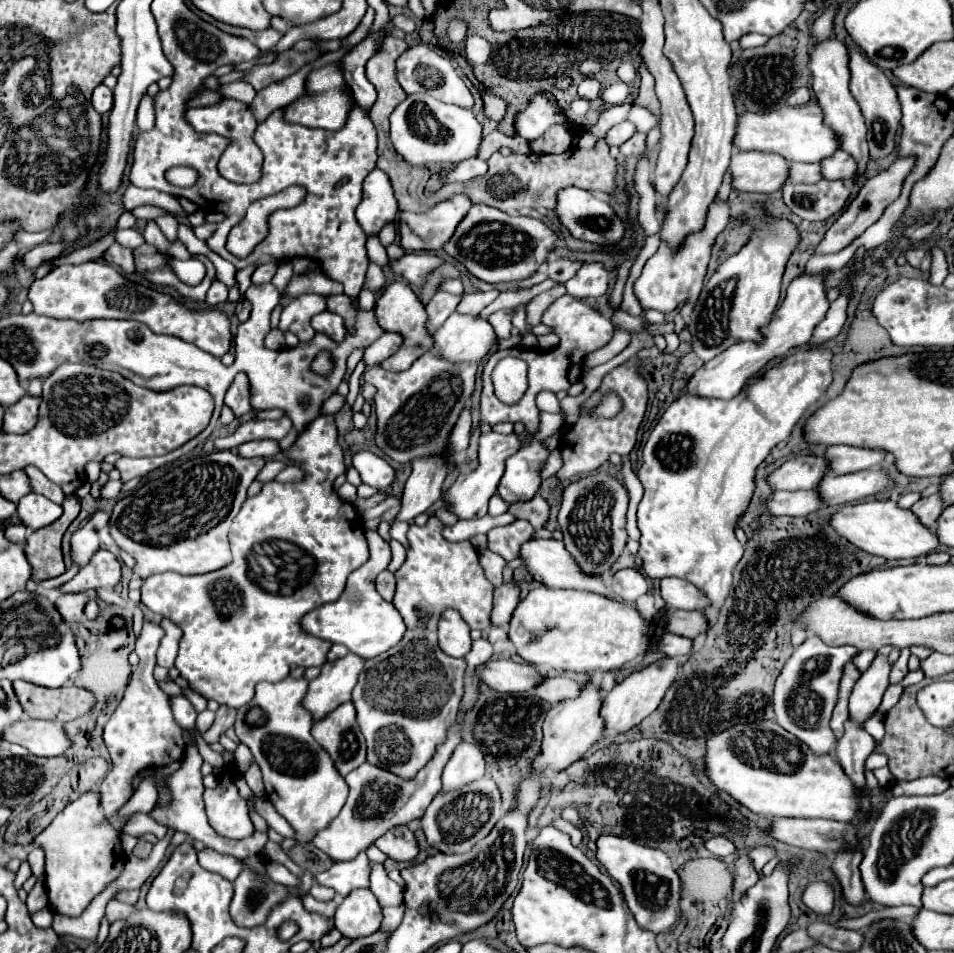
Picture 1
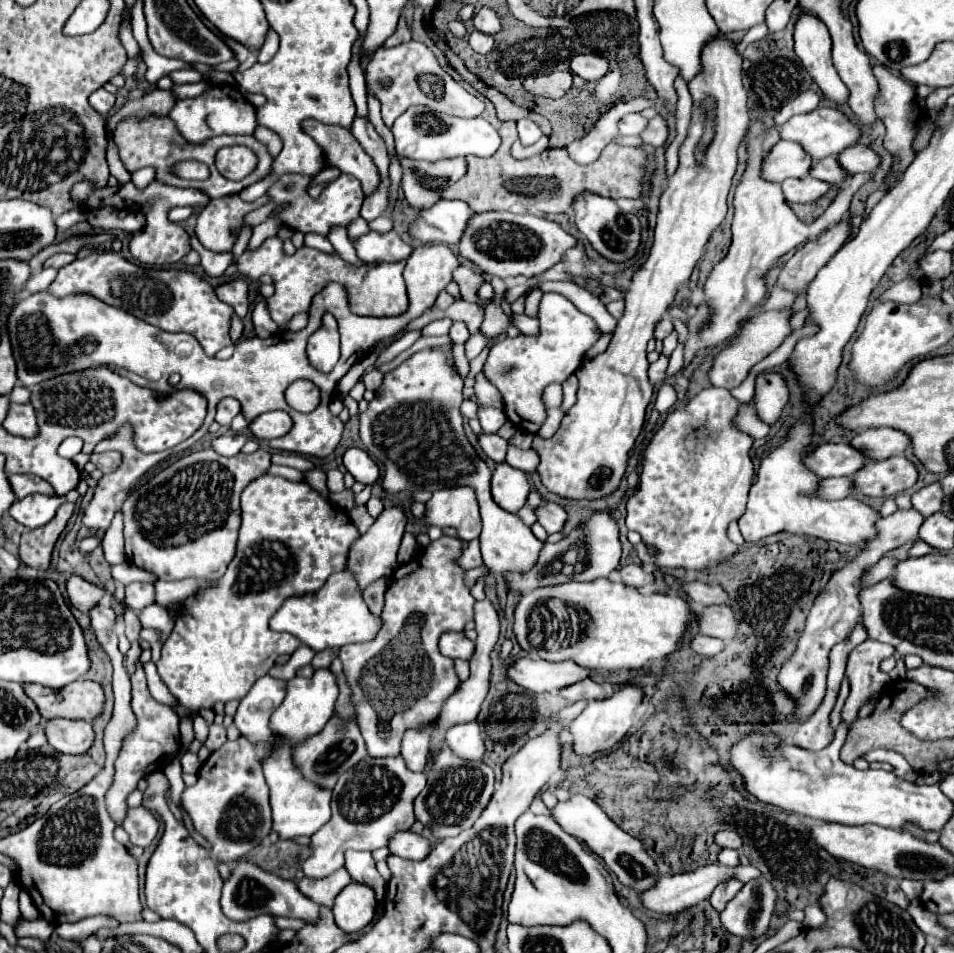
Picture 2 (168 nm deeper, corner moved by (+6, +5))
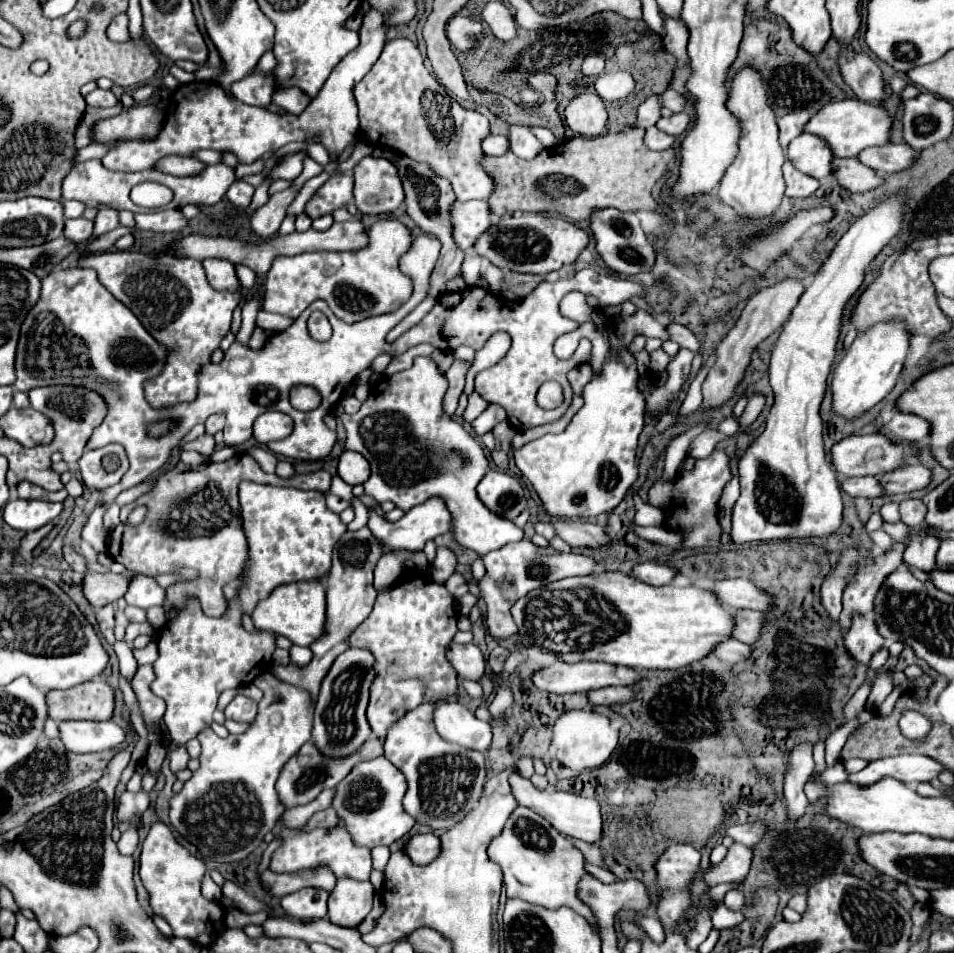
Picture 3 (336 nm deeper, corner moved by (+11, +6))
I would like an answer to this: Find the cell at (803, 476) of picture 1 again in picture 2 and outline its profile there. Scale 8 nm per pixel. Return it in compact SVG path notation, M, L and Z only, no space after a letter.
M824 443L804 457L806 469L820 479L854 475L868 459L848 443Z

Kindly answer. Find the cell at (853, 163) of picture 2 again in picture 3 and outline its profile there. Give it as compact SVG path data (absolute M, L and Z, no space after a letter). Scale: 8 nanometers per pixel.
M905 142L867 148L859 154L859 160L865 166L885 174L895 174L905 168L911 168L917 162L917 158L919 158L919 152L913 152L913 148L909 148Z

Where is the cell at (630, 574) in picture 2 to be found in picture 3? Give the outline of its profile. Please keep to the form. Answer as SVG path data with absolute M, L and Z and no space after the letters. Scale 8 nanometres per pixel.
M645 562L645 564L637 564L633 570L633 576L645 584L651 586L665 586L669 584L675 576L679 574L677 568L673 566L665 566L665 564L655 564L655 562Z

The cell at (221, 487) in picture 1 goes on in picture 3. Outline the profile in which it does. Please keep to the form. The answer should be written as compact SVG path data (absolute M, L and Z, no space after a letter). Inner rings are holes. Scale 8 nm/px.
M241 452L227 462L203 462L201 466L189 468L187 472L175 472L173 468L157 478L157 484L151 492L121 508L121 526L109 534L107 546L107 552L115 562L123 564L127 570L147 576L175 572L179 568L195 568L199 572L197 580L179 582L167 588L167 618L177 616L177 610L185 604L187 596L197 596L207 616L223 616L227 612L223 586L237 580L245 570L245 560L249 560L239 512L241 506L237 498L237 488L243 480L319 492L327 492L331 486L331 474L327 470L297 474L291 480L281 480L275 474L265 474L249 454ZM141 504L149 508L145 522L141 526L127 526L125 522L129 512Z

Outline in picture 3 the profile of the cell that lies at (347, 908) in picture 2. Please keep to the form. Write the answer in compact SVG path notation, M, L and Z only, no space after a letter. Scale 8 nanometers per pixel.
M353 878L337 880L337 886L333 888L327 902L329 908L327 918L337 926L355 928L371 912L371 902L373 902L371 882L359 882Z

